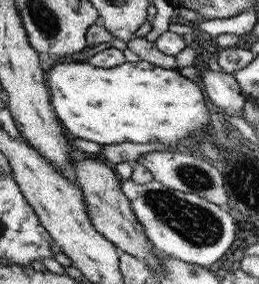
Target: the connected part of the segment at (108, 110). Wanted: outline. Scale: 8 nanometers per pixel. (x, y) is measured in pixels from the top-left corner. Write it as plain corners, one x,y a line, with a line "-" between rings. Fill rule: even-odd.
125,61
119,67
105,69
89,62
50,62
47,82
51,82
51,98
55,98
59,120
65,124
71,136
99,145
157,142
167,147
179,147
179,144
191,144
195,136
203,136
209,124
209,112
201,88
193,80
182,76
177,69
167,70
147,61

